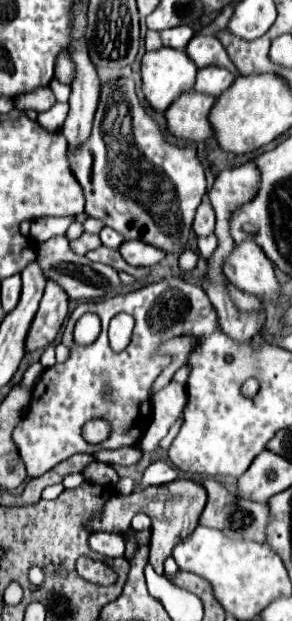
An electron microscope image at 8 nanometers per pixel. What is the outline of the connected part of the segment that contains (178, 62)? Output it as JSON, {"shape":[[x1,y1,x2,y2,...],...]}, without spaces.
{"shape":[[162,47,158,51,146,53,142,57,140,73,142,73,142,93,144,93,146,101,150,103,150,107,154,111,166,111,174,99,178,99,182,93,192,91,194,81,196,81,196,71,198,71,196,65,188,59,188,55,184,51]]}

